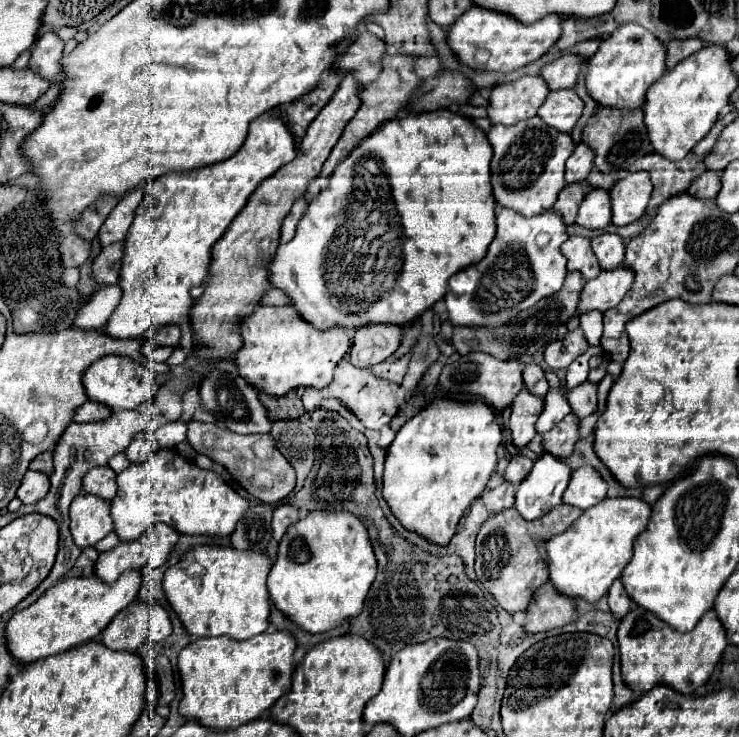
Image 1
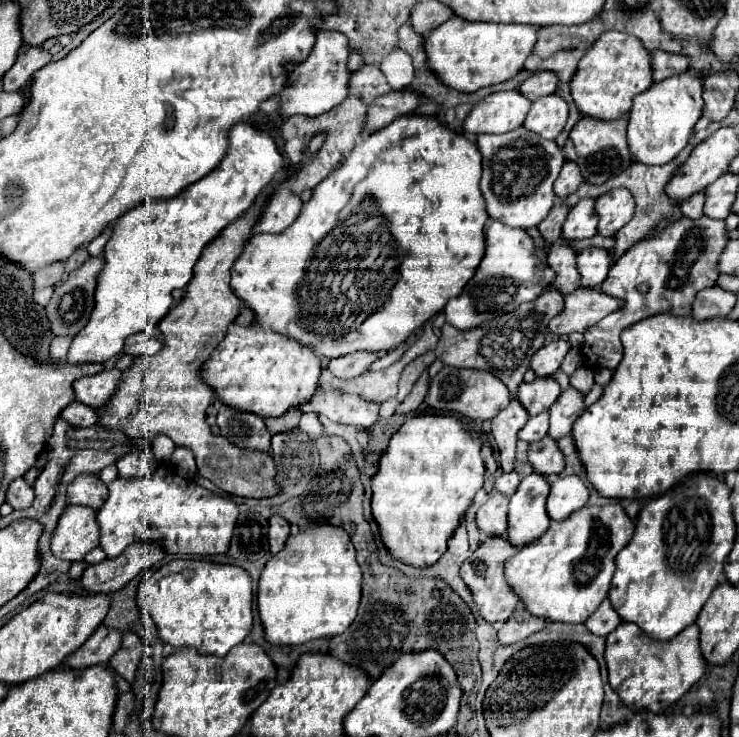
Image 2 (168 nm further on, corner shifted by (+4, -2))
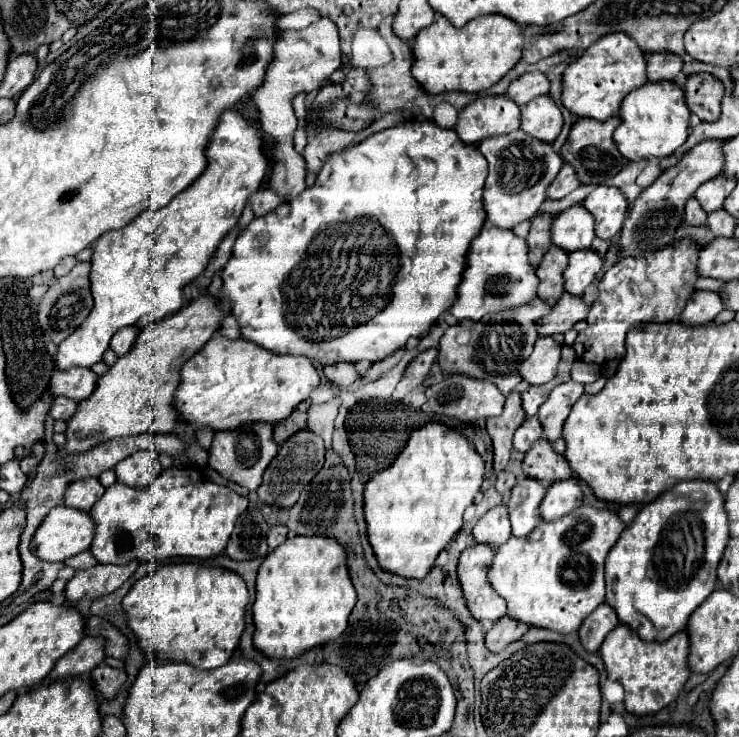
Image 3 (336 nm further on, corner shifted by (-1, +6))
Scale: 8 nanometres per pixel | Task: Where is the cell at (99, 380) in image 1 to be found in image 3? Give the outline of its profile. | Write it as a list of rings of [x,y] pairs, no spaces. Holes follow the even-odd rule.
[[[72,367],[66,371],[54,371],[50,389],[54,395],[72,397],[78,401],[84,401],[92,395],[92,389],[96,389],[98,375],[88,367]]]

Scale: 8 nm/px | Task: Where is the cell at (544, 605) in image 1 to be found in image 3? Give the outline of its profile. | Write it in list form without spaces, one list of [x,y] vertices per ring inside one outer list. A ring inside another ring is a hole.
[[[504,615],[502,619],[498,619],[494,623],[494,627],[486,633],[486,647],[492,653],[502,651],[506,645],[510,645],[512,641],[518,641],[526,631],[530,629],[530,625],[526,625],[524,621],[518,621],[514,617]]]

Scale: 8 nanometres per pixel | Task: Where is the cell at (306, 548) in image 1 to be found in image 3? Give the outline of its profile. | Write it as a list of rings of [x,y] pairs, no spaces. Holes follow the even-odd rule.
[[[296,535],[276,547],[260,565],[256,577],[254,647],[268,657],[292,659],[340,637],[358,601],[346,559],[346,549],[334,537]]]

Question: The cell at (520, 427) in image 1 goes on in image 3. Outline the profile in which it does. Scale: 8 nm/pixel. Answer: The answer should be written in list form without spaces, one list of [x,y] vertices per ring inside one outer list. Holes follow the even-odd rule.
[[[510,393],[506,397],[504,413],[498,417],[490,417],[486,421],[486,429],[494,443],[494,471],[500,473],[506,469],[512,453],[512,437],[514,431],[522,425],[526,413],[522,409],[522,399],[518,393]]]

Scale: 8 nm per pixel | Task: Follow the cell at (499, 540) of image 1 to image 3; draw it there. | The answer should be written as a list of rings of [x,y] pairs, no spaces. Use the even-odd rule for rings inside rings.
[[[482,543],[466,549],[458,563],[458,579],[464,591],[464,599],[470,607],[470,613],[478,621],[498,621],[502,615],[506,615],[508,609],[504,599],[488,581],[488,571],[492,567],[494,555],[496,549]]]

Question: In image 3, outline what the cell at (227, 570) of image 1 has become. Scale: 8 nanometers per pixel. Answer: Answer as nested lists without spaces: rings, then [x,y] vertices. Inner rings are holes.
[[[168,563],[162,569],[138,579],[122,601],[128,615],[128,625],[147,658],[186,661],[198,669],[216,669],[232,657],[246,627],[244,613],[248,603],[250,593],[246,589],[246,581],[238,573],[224,567],[208,567],[200,563]]]

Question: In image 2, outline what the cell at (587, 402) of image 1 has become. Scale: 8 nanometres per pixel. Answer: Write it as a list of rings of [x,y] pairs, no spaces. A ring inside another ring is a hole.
[[[573,387],[565,389],[555,401],[555,405],[549,407],[549,433],[547,435],[555,441],[569,435],[573,423],[583,411],[585,411],[583,395]]]

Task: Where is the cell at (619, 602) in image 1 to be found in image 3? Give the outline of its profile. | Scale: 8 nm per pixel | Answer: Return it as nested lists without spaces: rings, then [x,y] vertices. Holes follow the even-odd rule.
[[[602,603],[598,605],[582,623],[580,627],[580,641],[588,651],[598,651],[604,637],[618,625],[616,611],[608,605]]]

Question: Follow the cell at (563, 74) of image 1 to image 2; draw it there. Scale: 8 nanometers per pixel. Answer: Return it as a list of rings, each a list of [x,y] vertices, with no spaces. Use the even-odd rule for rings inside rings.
[[[537,71],[519,85],[519,93],[529,97],[529,101],[537,101],[539,97],[551,95],[555,93],[555,89],[557,89],[557,77],[551,71]]]

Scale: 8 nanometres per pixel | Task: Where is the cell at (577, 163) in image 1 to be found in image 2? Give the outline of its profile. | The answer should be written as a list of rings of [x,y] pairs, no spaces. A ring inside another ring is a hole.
[[[567,161],[559,173],[559,179],[553,185],[553,191],[557,197],[567,197],[577,191],[577,187],[583,183],[583,177],[579,173],[579,167],[571,161]]]

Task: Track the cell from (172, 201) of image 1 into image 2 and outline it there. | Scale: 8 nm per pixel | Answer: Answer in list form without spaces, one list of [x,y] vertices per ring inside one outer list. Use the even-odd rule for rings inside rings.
[[[235,123],[229,131],[227,155],[209,175],[169,201],[149,201],[119,217],[103,249],[105,265],[97,275],[91,319],[73,337],[67,363],[103,363],[123,351],[129,335],[137,331],[155,335],[159,321],[169,313],[173,303],[171,291],[191,281],[193,265],[205,245],[243,215],[281,169],[283,157],[273,139],[247,123]]]

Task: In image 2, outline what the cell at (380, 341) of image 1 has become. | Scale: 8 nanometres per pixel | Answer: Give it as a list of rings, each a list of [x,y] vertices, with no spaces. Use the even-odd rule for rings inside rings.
[[[357,351],[357,353],[351,353],[351,355],[339,357],[339,359],[331,359],[327,369],[339,379],[353,379],[353,377],[359,377],[361,373],[365,373],[375,359],[377,359],[375,353]]]

